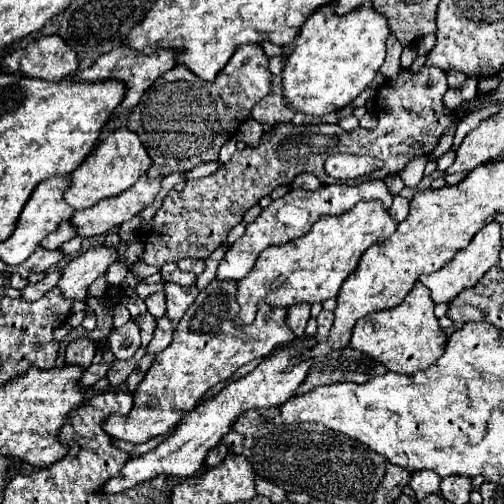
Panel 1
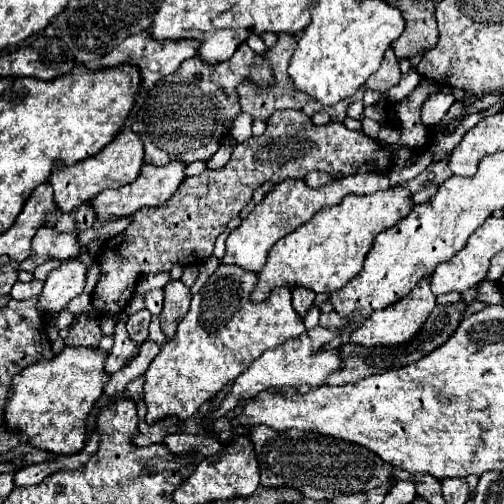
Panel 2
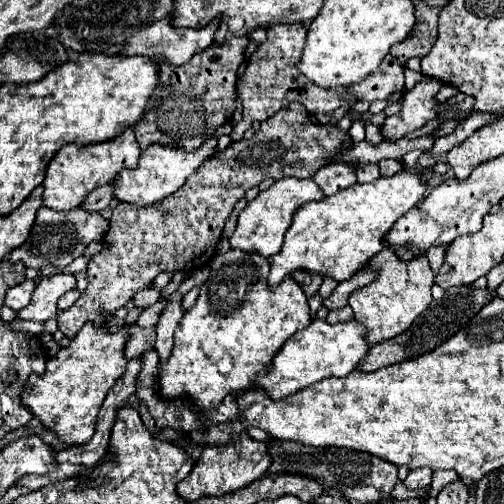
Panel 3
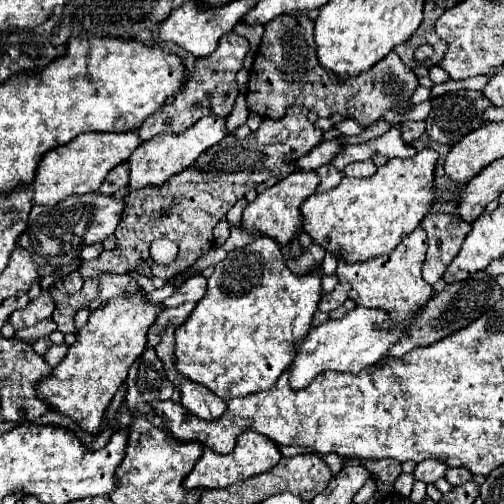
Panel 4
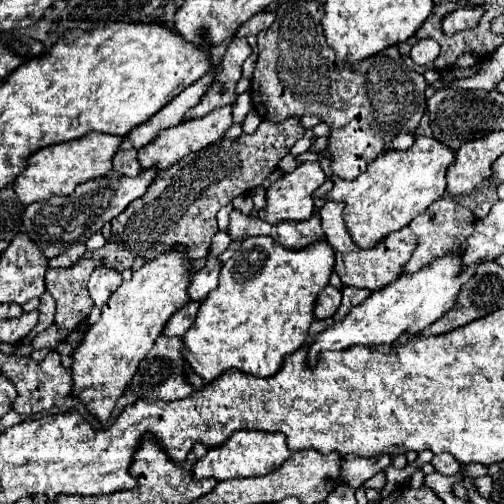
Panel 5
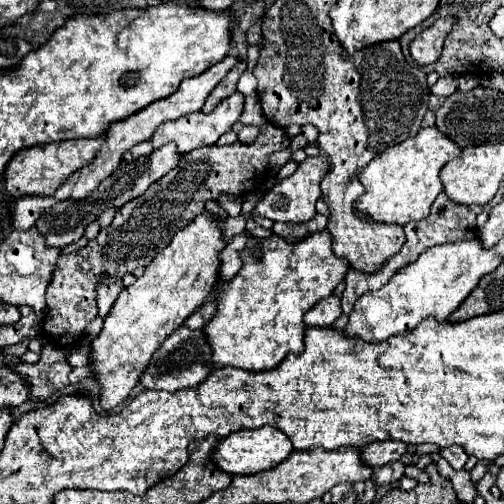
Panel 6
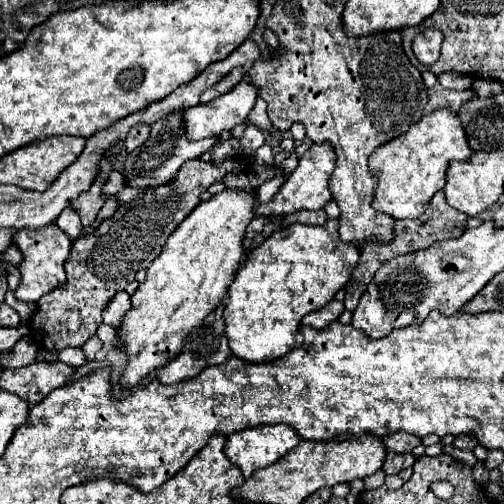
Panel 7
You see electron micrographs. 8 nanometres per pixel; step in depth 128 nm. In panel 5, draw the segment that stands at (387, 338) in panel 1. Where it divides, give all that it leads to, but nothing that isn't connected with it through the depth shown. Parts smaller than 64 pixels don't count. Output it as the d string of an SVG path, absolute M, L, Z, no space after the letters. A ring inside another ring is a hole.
M326 202L320 208L320 218L322 218L322 228L324 228L324 234L326 234L326 242L336 252L334 270L338 272L344 286L366 288L370 292L382 290L384 286L392 284L396 278L400 278L404 274L404 264L410 260L410 256L412 256L412 252L416 250L416 244L418 244L416 234L410 228L404 228L404 230L398 230L398 232L390 234L388 238L384 238L384 242L380 242L376 248L360 250L356 244L352 244L352 238L346 232L340 204L328 204Z

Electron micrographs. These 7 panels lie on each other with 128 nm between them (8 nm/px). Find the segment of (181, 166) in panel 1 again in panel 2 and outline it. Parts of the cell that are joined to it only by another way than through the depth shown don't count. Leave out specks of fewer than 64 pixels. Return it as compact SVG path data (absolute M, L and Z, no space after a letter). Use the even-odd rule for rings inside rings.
M246 42L238 46L228 62L216 66L204 64L198 56L188 58L174 74L162 78L154 88L142 92L132 112L130 128L144 142L144 162L164 166L174 160L190 164L212 158L222 140L230 134L232 120L240 114L236 88L242 82L254 82L256 86L274 84L270 64L260 54L252 52Z

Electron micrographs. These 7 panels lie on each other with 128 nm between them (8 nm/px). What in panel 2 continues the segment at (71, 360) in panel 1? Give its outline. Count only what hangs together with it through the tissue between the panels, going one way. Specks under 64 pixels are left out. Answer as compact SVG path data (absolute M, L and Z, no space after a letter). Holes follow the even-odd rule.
M80 314L80 320L70 328L68 338L64 340L66 346L98 346L102 334L100 334L100 322L88 318L86 314Z

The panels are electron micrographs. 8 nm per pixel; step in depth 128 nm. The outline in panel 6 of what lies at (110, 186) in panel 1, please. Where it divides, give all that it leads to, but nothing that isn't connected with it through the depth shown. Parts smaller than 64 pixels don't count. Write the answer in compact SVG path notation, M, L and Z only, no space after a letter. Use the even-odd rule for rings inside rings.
M92 138L92 140L68 140L68 142L24 148L8 164L4 174L4 188L12 198L52 196L58 190L58 186L62 186L74 172L90 164L94 156L102 150L102 146L104 138Z

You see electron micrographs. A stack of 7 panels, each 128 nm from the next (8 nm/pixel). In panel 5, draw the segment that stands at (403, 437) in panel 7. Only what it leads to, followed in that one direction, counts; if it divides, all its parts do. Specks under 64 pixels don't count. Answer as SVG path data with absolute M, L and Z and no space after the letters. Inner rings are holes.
M380 454L374 458L360 458L360 456L344 456L342 470L340 470L340 484L350 488L362 488L362 484L372 478L376 472L382 472L386 466L390 466L392 456Z

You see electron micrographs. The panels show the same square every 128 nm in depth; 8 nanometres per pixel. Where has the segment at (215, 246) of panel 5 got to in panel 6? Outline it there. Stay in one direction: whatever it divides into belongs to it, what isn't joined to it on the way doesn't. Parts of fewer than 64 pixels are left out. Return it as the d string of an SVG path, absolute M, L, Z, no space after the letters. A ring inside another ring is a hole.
M238 216L238 218L226 218L224 222L224 228L222 228L222 236L224 236L224 244L228 244L236 234L242 234L244 232L244 226L246 226L246 220L244 216Z

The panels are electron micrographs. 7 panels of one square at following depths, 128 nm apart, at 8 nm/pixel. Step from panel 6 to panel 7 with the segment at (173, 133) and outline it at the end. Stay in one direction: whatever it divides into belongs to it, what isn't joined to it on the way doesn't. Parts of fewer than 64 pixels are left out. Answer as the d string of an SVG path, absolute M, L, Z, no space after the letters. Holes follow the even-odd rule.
M240 82L216 100L184 110L184 132L188 140L212 138L220 136L224 130L232 130L236 124L246 120L256 98L258 88L254 84Z

